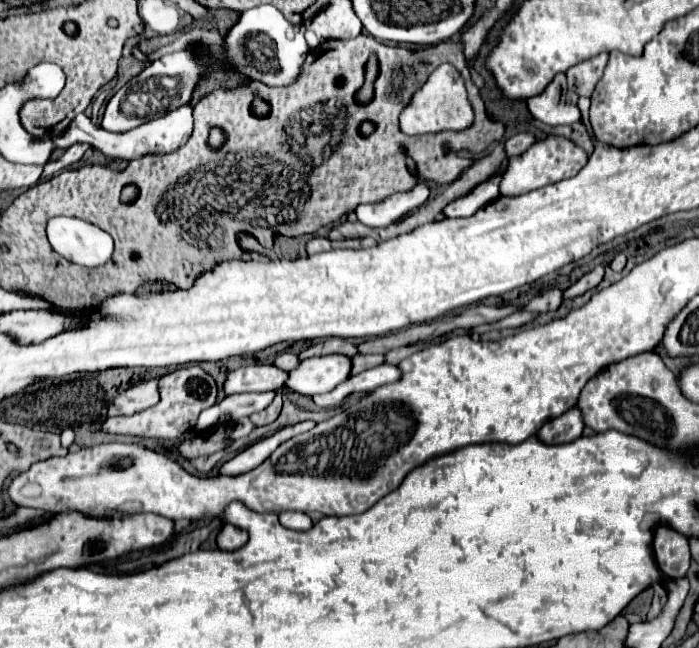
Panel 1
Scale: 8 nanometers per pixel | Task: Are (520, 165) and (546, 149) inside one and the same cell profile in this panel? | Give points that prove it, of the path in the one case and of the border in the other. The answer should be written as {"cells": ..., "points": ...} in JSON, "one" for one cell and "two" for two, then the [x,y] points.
{"cells":"one","points":[[536,161]]}

